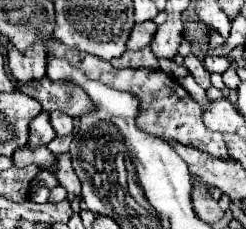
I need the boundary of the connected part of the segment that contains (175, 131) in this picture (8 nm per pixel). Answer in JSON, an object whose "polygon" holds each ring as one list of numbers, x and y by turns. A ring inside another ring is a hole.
{"polygon":[[56,39,48,41,48,51,54,57,64,57,66,61,70,61,70,65,84,69,84,73,88,73,88,77,92,77,94,81,102,81,112,89,132,93,140,103,140,113,136,119,136,127,140,131,156,135,156,137,174,139,182,145,200,149,212,157,220,157,220,159,230,157,228,147,222,139,222,133,214,133,202,123,202,107,182,89,182,85,176,79,168,77,164,71,160,71,160,69,132,69,132,67,130,69,116,69,108,61,102,61,98,57,76,51,76,49,72,49,72,47,56,41]]}

